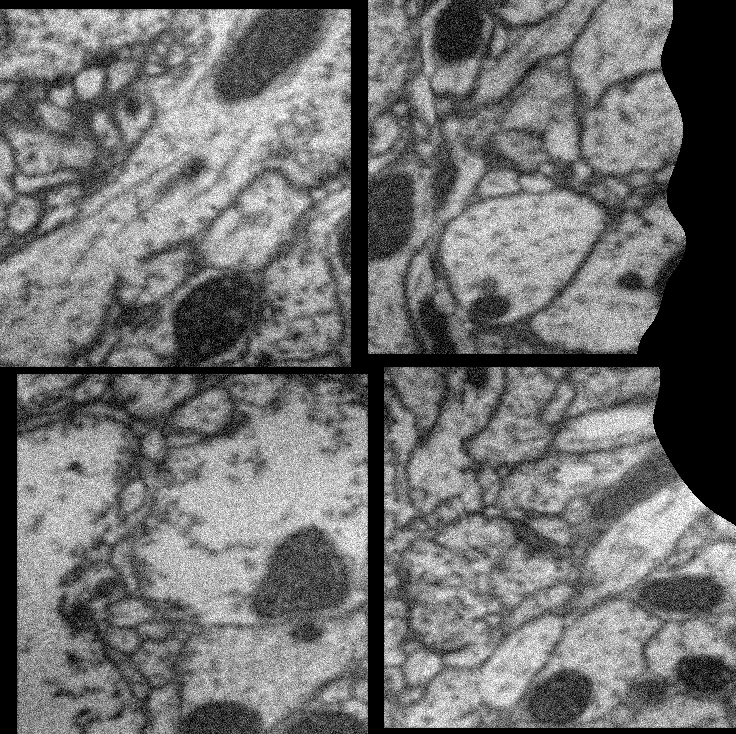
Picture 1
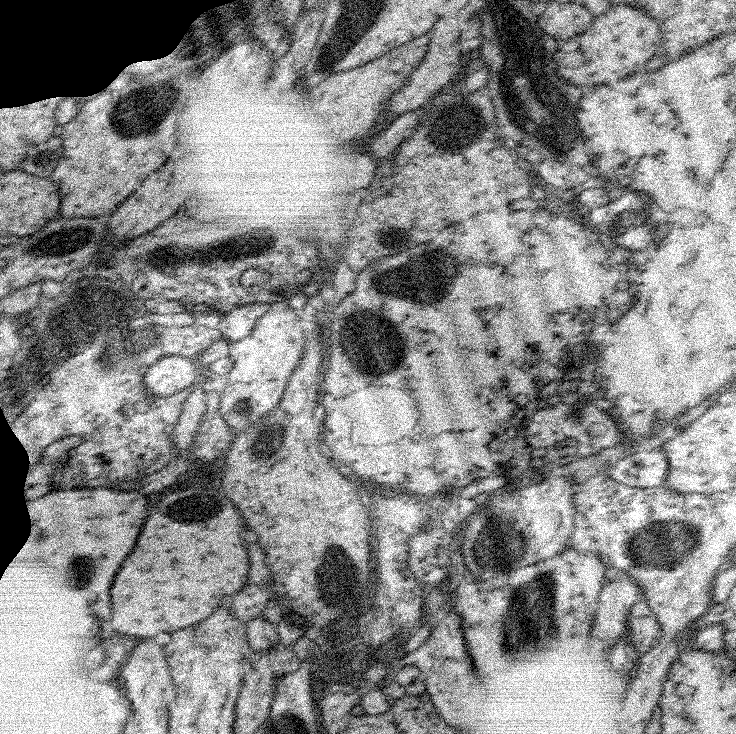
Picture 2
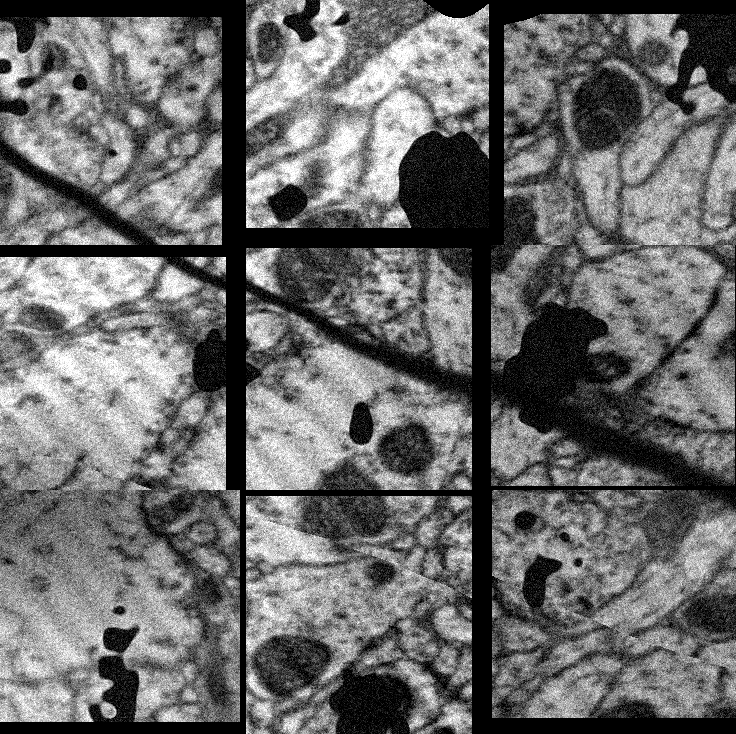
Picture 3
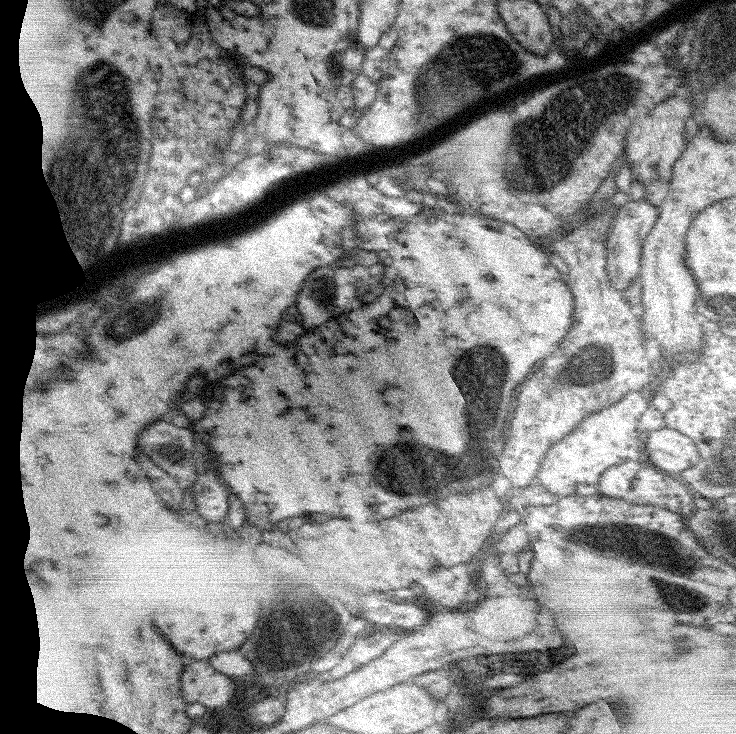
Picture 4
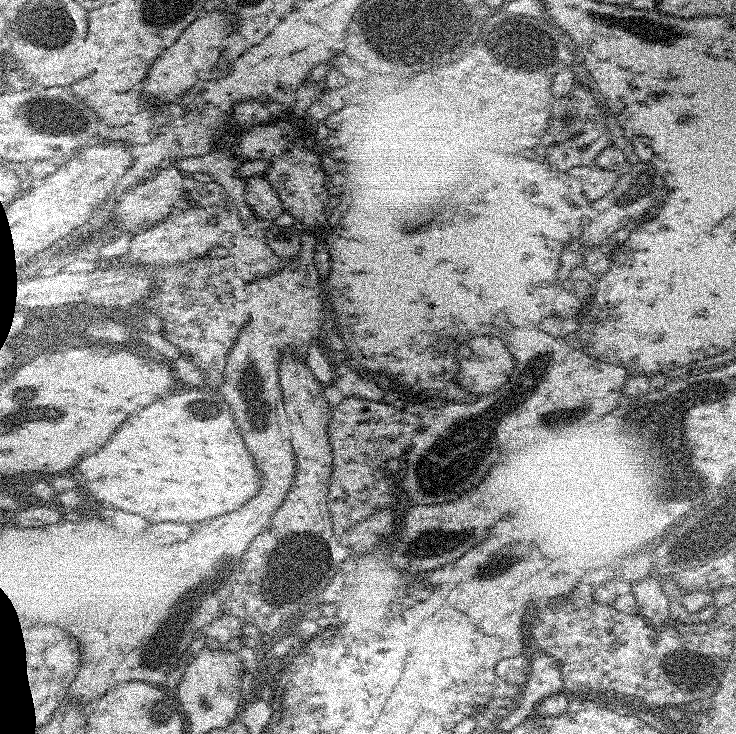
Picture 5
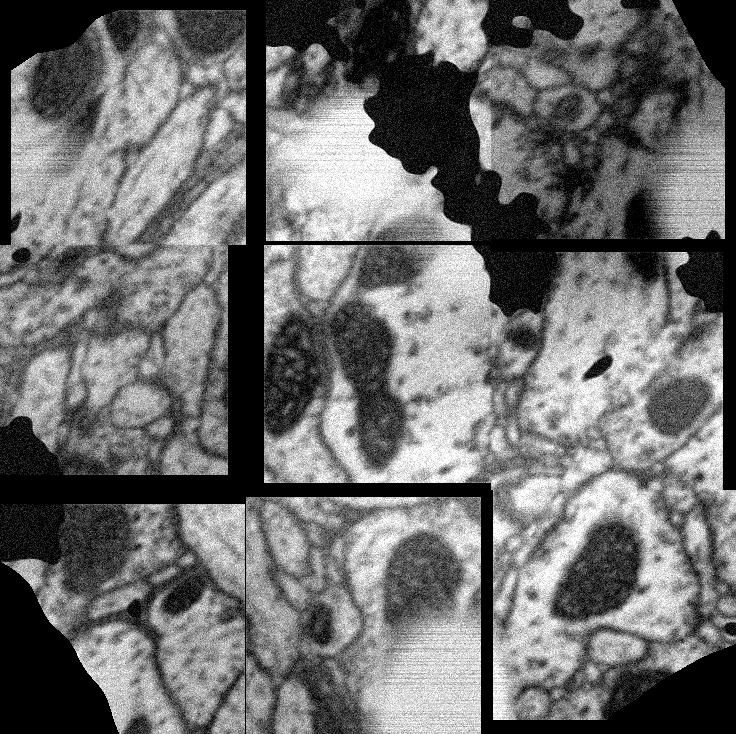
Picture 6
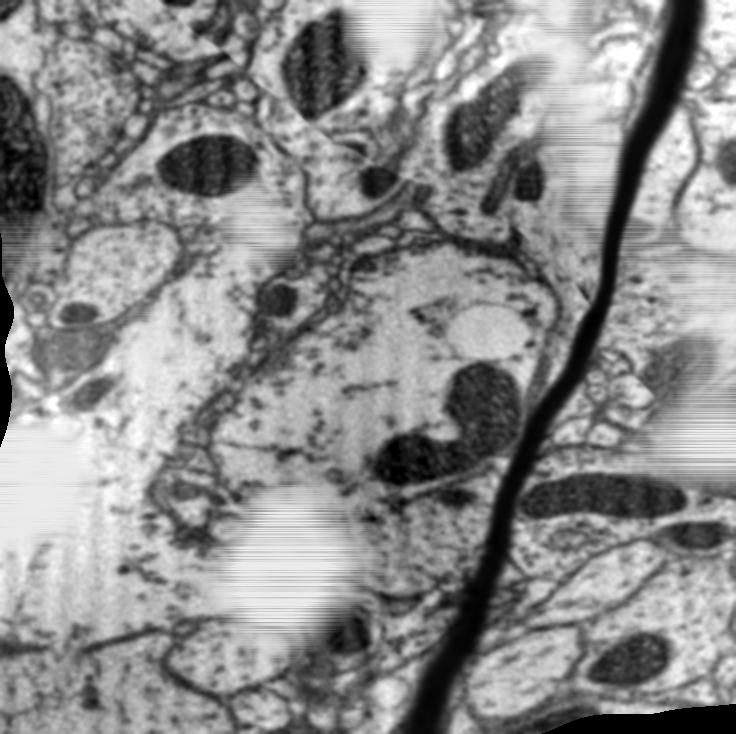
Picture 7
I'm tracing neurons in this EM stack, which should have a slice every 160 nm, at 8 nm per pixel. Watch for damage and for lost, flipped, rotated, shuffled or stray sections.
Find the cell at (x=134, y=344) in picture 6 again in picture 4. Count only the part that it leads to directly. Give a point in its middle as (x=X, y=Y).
(x=651, y=488)

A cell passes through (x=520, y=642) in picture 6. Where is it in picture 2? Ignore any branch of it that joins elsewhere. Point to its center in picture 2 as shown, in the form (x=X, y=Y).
(x=524, y=630)

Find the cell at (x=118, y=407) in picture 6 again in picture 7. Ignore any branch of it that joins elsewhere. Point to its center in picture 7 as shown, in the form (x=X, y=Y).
(x=634, y=390)

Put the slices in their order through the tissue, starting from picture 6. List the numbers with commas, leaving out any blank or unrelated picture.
6, 4, 7, 2, 3, 1, 5

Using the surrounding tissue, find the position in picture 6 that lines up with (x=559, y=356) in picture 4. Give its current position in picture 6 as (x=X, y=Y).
(x=314, y=418)

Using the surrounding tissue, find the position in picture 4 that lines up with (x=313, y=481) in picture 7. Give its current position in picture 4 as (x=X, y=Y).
(x=320, y=475)

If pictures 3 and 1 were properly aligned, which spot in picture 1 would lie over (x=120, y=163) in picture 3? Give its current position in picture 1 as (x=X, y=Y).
(x=19, y=216)

